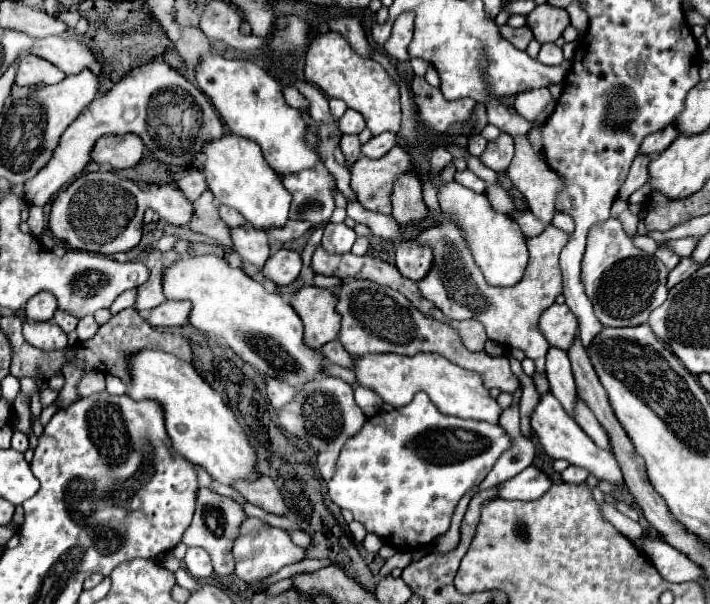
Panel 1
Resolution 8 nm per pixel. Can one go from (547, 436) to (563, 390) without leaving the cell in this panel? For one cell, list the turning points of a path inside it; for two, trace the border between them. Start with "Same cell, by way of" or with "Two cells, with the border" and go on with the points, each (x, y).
Two cells, with the border (550, 392), (560, 401), (560, 404), (562, 404), (564, 410), (566, 410), (566, 412), (568, 412), (569, 415), (572, 415)

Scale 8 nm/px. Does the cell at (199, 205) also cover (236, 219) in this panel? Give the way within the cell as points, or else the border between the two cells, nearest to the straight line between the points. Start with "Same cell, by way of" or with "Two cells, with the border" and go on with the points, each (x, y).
Two cells, with the border (219, 205), (220, 218), (231, 229)

